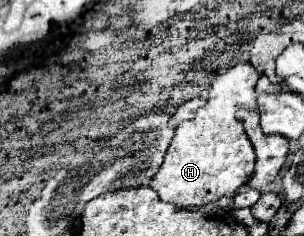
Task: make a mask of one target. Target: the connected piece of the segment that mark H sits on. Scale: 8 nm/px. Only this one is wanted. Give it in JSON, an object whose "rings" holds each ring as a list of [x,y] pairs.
{"rings":[[[241,61],[211,83],[207,105],[195,113],[193,121],[185,121],[177,127],[159,171],[149,179],[159,199],[183,207],[201,207],[221,197],[235,197],[237,189],[249,181],[255,165],[255,151],[251,143],[231,143],[233,135],[229,125],[241,123],[235,119],[239,107],[257,107],[257,79],[259,73],[255,67],[249,61]]]}

